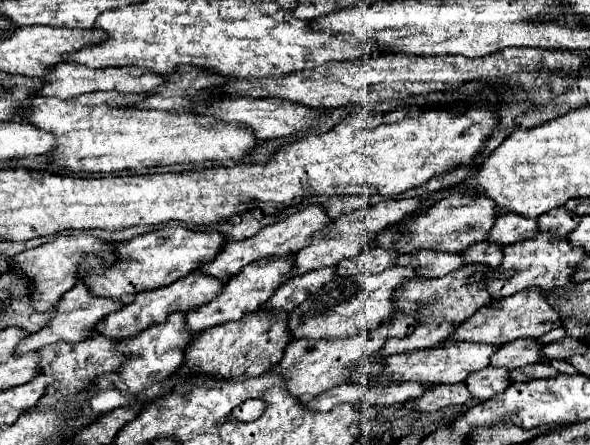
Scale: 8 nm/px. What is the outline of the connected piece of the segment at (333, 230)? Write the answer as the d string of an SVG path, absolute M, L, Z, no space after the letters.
M411 197L411 199L391 199L391 201L381 201L377 205L371 205L371 207L365 207L365 209L357 209L353 213L347 213L347 215L341 215L339 219L335 219L323 233L315 235L313 237L313 243L305 249L301 249L297 255L295 255L295 271L293 275L303 275L307 271L313 271L313 269L321 269L321 267L331 267L331 265L337 265L341 259L345 257L355 257L359 255L367 243L371 243L371 239L375 239L375 235L391 225L397 225L399 221L405 219L405 215L413 215L421 203L425 199L421 197Z

